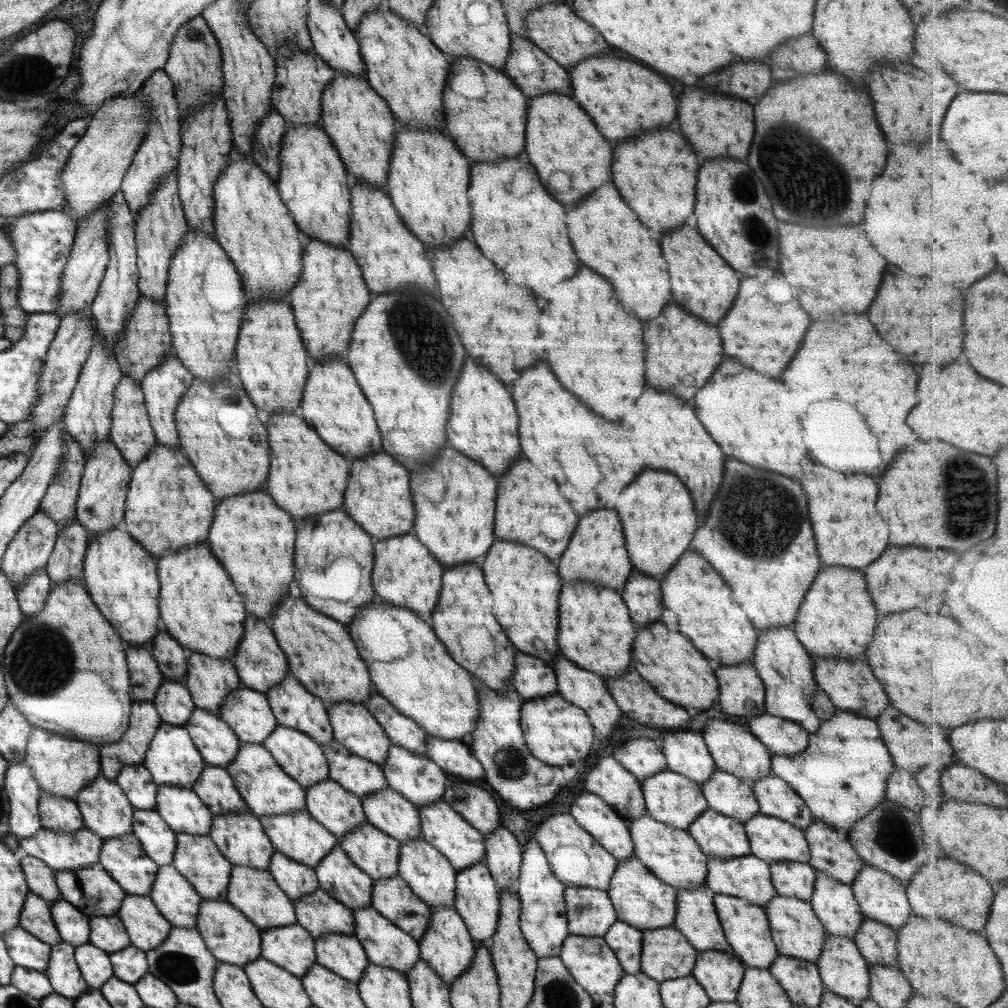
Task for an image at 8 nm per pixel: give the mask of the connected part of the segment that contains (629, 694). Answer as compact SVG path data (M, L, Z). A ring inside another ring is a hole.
M630 669L621 676L604 678L604 684L623 716L627 716L627 718L631 718L631 720L635 720L643 726L664 728L667 731L679 731L684 730L685 726L689 725L685 724L685 722L689 722L689 716L685 714L685 710L681 710L681 708L669 704L667 700L663 700L661 696L657 696L653 692L653 688L647 682L643 682L643 679L639 678L639 675L635 672L631 672Z

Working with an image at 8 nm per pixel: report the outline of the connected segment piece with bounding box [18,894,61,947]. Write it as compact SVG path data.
M34 894L26 896L19 915L18 926L26 929L27 932L32 933L50 947L61 941L52 921L50 904Z

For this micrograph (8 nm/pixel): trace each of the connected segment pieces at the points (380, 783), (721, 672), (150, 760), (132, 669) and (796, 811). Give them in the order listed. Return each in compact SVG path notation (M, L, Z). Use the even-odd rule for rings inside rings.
M337 741L323 744L322 751L328 766L328 778L360 800L388 787L378 764L351 754Z
M751 661L720 666L714 675L719 684L719 710L723 714L747 721L766 713L764 687Z
M162 721L148 744L142 765L149 771L152 781L156 785L166 784L187 790L192 790L193 783L206 767L188 732L181 726Z
M128 645L125 651L129 673L129 692L135 701L152 702L165 678L159 672L147 646Z
M770 772L767 776L749 784L759 807L758 814L786 821L801 831L814 822L803 800L778 776Z

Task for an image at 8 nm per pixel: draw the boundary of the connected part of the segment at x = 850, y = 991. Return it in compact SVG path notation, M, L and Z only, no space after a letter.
M826 935L823 948L816 962L816 967L822 980L824 990L842 996L847 1002L859 1006L862 1000L869 998L870 978L869 965L859 954L853 939L842 936Z

